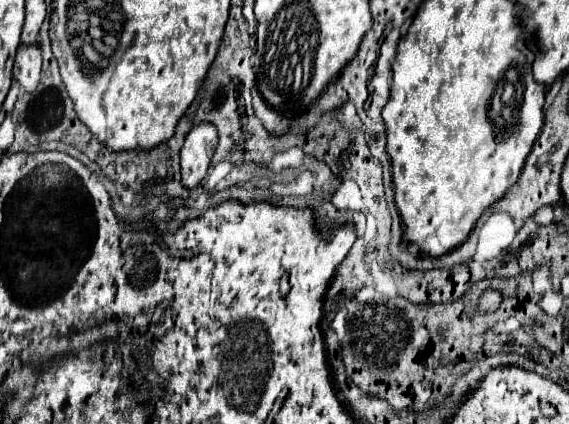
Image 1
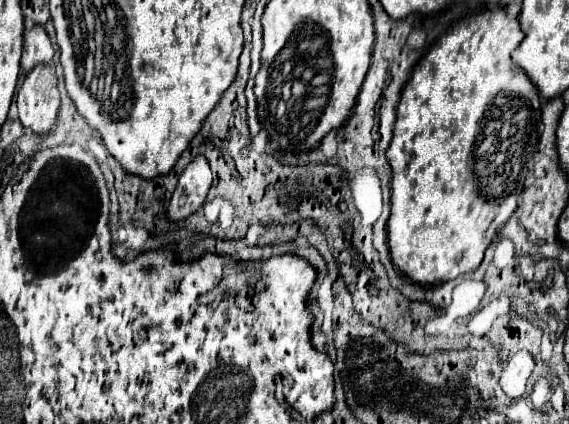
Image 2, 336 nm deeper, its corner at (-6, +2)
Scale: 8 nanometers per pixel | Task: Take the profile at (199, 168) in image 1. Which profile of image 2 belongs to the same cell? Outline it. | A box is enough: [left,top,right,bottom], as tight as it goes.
[167,155,213,221]

